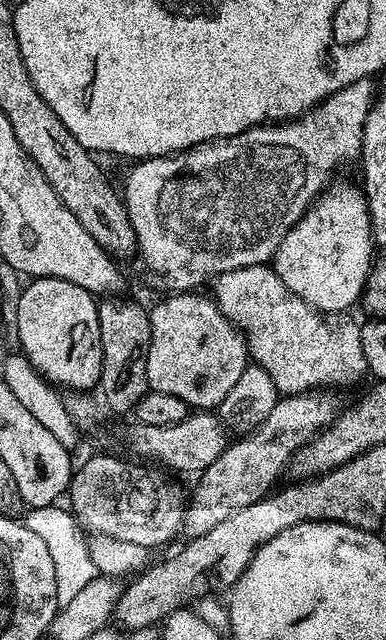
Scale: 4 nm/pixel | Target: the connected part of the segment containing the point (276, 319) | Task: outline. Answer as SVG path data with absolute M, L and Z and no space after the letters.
M266 264L263 266L248 266L247 268L239 268L238 270L232 270L231 272L223 272L222 274L216 275L212 279L213 282L213 290L211 289L211 297L214 302L217 303L217 307L220 308L220 310L223 312L223 316L227 316L227 320L229 322L232 322L234 326L237 327L238 330L241 331L242 334L245 336L245 345L248 346L249 348L249 357L252 359L256 365L259 365L265 369L267 372L267 376L271 376L271 380L275 382L275 388L277 389L278 395L281 396L288 396L290 394L307 394L310 393L314 388L321 388L317 386L353 386L356 384L357 381L360 380L361 377L366 377L367 371L365 368L365 361L363 360L363 344L361 343L361 328L360 325L355 321L354 323L352 322L351 319L348 317L350 316L348 313L345 312L322 312L314 308L313 306L309 306L306 304L302 298L299 296L295 296L295 292L291 292L288 290L284 284L281 282L281 277L277 275L276 270L273 269L272 265Z

